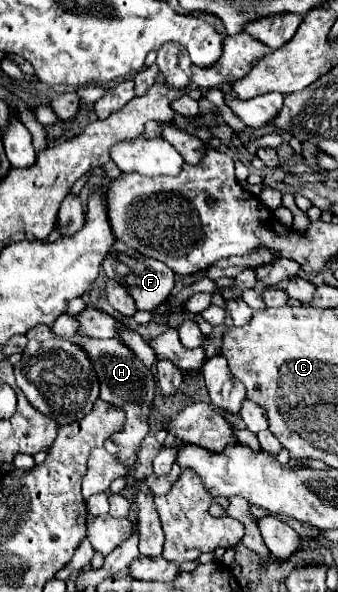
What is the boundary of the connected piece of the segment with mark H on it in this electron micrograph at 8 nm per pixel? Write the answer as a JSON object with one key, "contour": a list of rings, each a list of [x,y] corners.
{"contour":[[[62,313],[54,323],[52,323],[52,333],[54,337],[72,341],[74,345],[78,345],[88,359],[92,361],[92,369],[98,377],[100,383],[100,399],[114,405],[116,409],[122,409],[126,413],[126,421],[122,425],[122,429],[118,433],[112,435],[112,441],[120,447],[120,451],[116,453],[116,459],[128,469],[128,473],[132,473],[136,469],[136,459],[138,459],[138,451],[142,447],[144,437],[150,433],[150,425],[148,425],[148,415],[150,415],[150,407],[154,403],[156,397],[156,381],[154,381],[154,371],[150,367],[146,367],[132,351],[130,347],[120,339],[120,337],[110,337],[110,339],[96,339],[96,337],[88,337],[88,335],[80,335],[80,325],[76,315],[68,315]]]}

